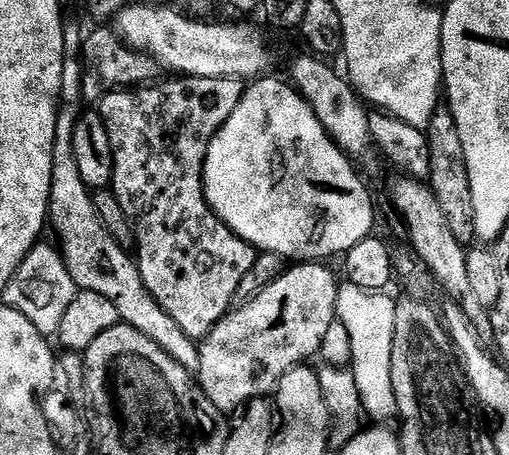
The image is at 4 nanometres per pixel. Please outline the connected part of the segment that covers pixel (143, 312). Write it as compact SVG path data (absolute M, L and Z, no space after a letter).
M65 24L65 61L63 62L63 82L61 98L57 110L57 129L55 130L55 146L53 147L53 169L51 170L51 198L49 199L48 227L57 235L56 247L65 259L71 278L82 292L103 294L119 310L122 321L130 324L139 334L147 334L151 342L158 344L179 366L191 373L199 369L201 349L198 341L191 339L159 302L147 290L143 278L139 274L134 257L121 248L119 242L108 233L93 201L94 193L85 185L79 174L79 165L75 163L75 126L83 115L83 65L81 49L83 47L83 31L77 24Z

